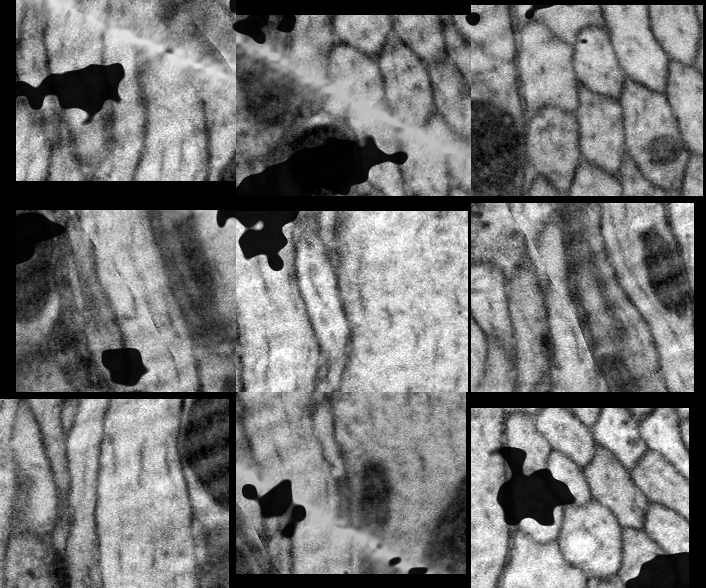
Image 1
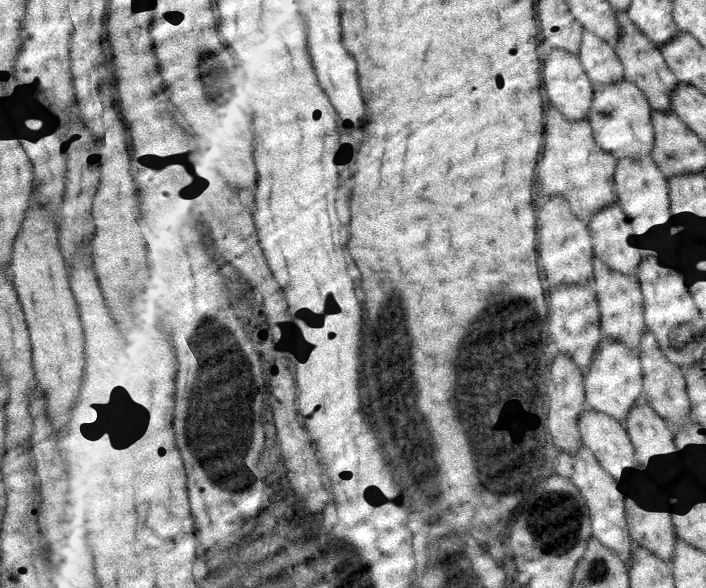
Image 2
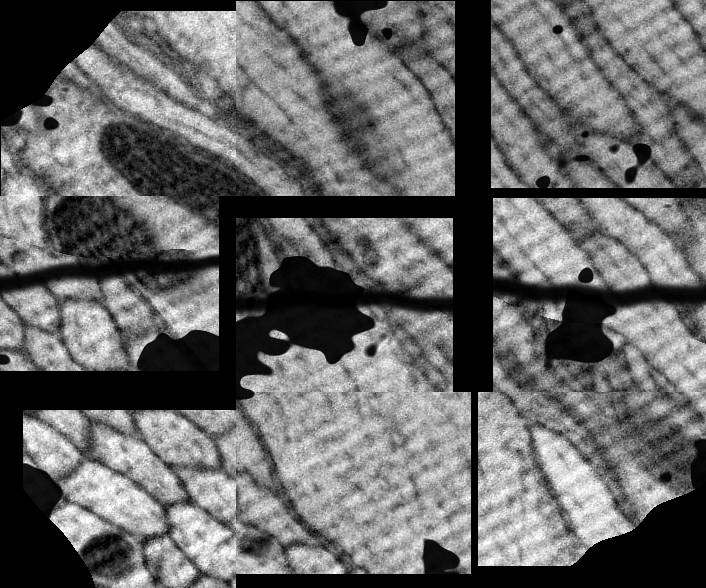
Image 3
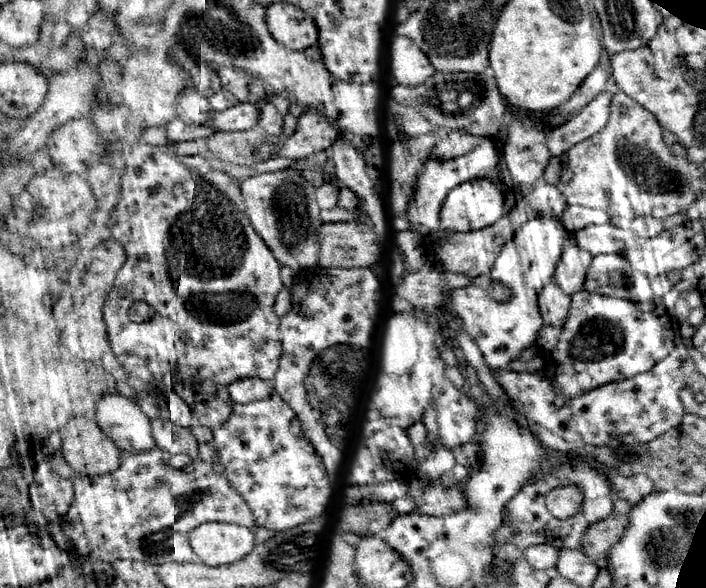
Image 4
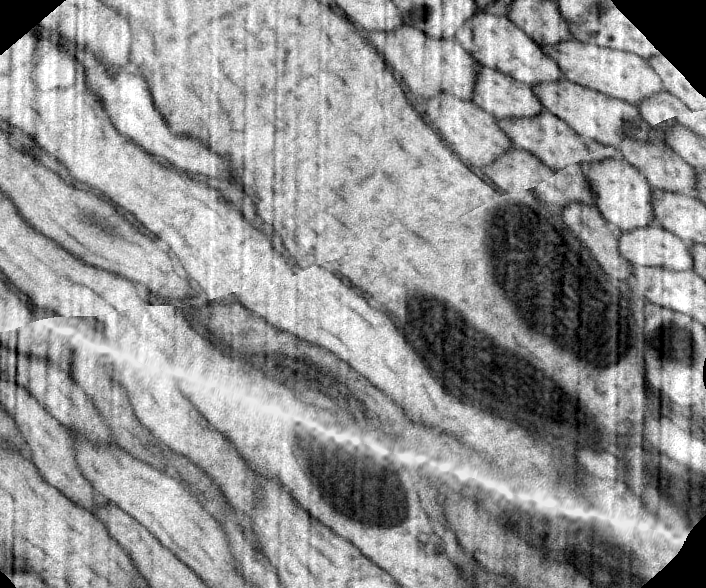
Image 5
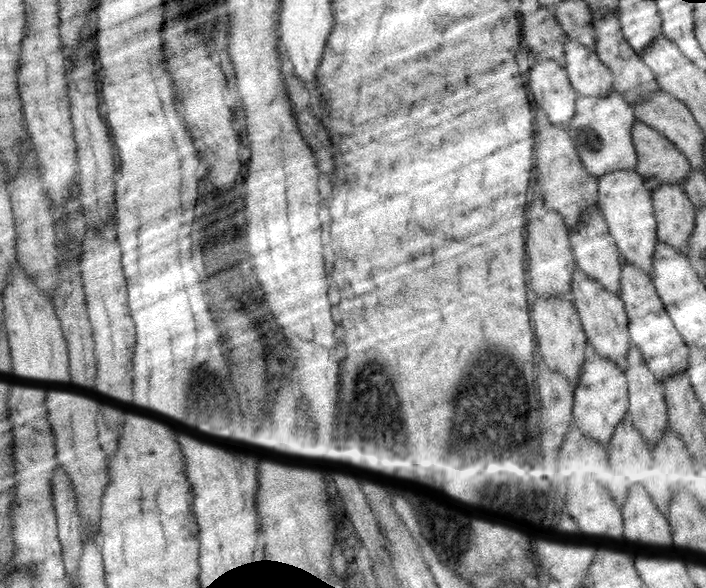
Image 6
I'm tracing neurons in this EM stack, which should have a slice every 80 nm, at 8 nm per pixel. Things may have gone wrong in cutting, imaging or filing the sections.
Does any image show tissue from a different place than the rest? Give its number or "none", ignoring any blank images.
4

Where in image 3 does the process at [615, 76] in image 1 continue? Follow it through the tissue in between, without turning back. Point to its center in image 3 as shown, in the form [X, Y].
[222, 497]

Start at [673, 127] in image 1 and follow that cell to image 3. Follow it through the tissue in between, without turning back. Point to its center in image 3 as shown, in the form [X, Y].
[131, 455]

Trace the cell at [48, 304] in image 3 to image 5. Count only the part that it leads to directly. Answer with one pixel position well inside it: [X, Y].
[685, 217]

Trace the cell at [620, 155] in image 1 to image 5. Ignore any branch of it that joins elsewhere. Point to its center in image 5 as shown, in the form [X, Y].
[550, 140]

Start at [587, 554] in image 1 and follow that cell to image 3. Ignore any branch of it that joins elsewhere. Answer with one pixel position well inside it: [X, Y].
[256, 562]

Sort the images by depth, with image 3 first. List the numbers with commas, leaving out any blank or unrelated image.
3, 6, 5, 2, 1

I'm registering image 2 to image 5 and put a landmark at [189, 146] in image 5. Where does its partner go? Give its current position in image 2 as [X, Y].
[339, 66]

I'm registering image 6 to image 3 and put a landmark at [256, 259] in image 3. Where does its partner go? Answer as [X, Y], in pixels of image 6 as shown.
[355, 402]

